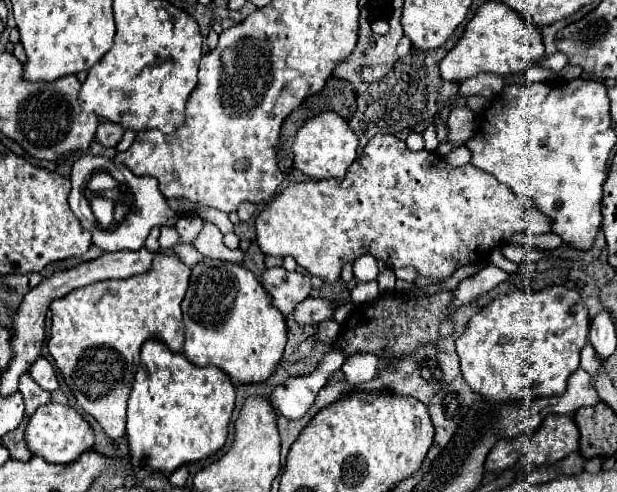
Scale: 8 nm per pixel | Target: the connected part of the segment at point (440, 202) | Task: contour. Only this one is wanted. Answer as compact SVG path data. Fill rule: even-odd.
M377 134L365 146L363 156L351 164L343 180L309 180L287 186L257 216L255 230L263 254L293 256L307 274L321 278L325 284L333 284L339 280L343 264L367 254L371 244L373 252L369 254L385 262L388 268L413 266L419 276L443 280L457 268L475 264L481 258L479 254L485 252L487 258L491 248L507 244L515 232L549 232L549 220L535 208L525 208L525 204L521 204L521 200L489 172L479 170L473 164L453 168L437 152L413 152L397 136Z

